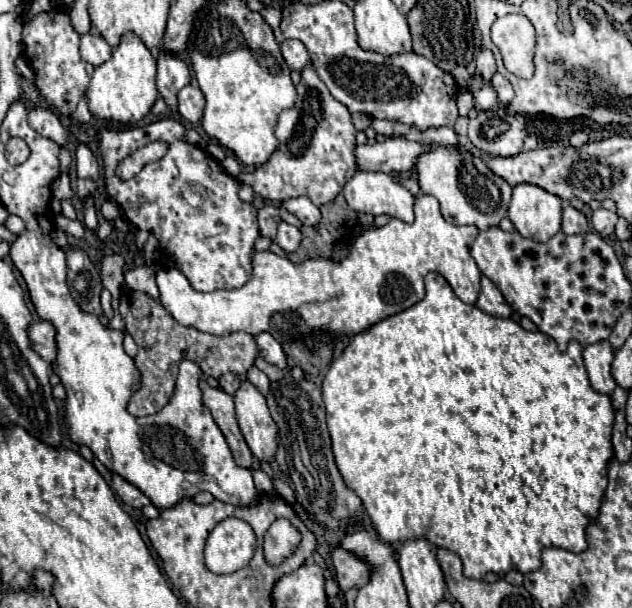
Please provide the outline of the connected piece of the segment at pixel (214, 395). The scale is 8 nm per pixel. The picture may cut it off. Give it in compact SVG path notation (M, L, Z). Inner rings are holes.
M200 378L198 386L202 390L202 402L210 408L212 418L216 420L222 434L226 436L226 442L228 442L238 466L250 468L252 466L252 452L250 452L248 444L244 442L244 436L238 428L232 396L226 394L222 388L212 388L204 378Z

